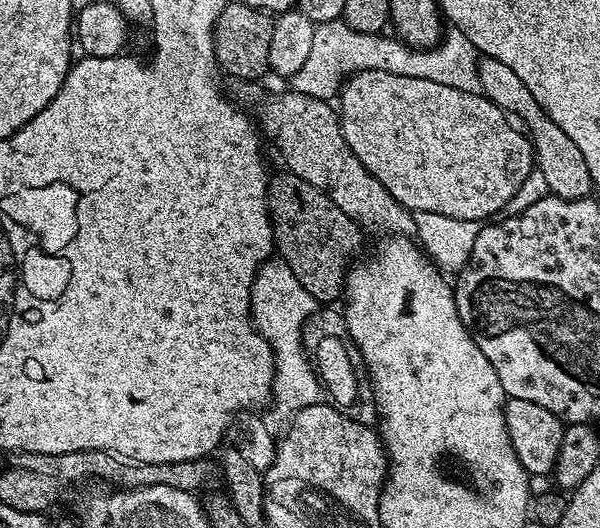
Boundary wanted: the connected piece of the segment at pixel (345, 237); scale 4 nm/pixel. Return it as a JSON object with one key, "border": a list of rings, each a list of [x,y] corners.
{"border":[[[280,170],[280,173],[273,175],[268,182],[268,215],[272,217],[272,242],[275,251],[278,253],[279,259],[283,260],[286,266],[290,266],[290,270],[294,270],[294,278],[298,278],[298,282],[302,282],[302,286],[306,286],[308,293],[315,298],[321,305],[328,306],[333,302],[341,299],[344,290],[344,281],[348,279],[348,270],[352,267],[354,261],[357,259],[358,253],[356,251],[360,248],[360,243],[363,242],[365,233],[356,221],[352,220],[342,212],[334,204],[327,193],[316,186],[312,186],[309,182],[303,181],[302,178],[296,177],[295,174],[287,170]]]}

